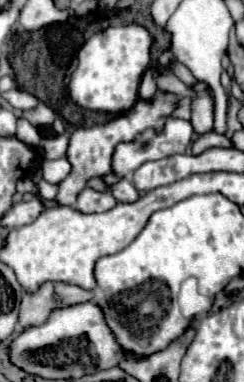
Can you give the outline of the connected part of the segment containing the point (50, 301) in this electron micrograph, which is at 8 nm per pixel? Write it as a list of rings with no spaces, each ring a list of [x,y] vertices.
[[[45,282],[35,294],[25,294],[19,312],[21,328],[41,326],[49,320],[51,312],[63,306],[75,306],[93,298],[91,290],[83,290],[65,282]]]

